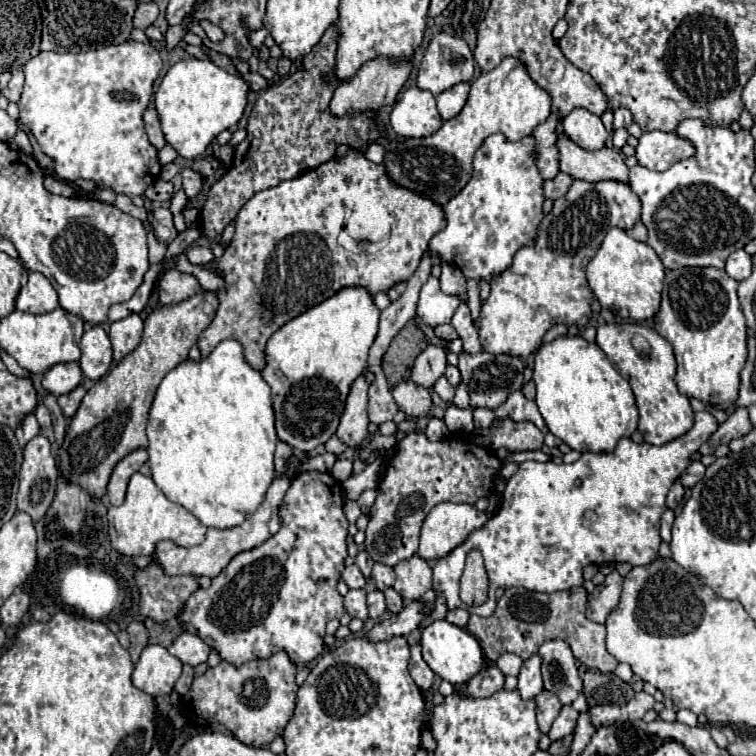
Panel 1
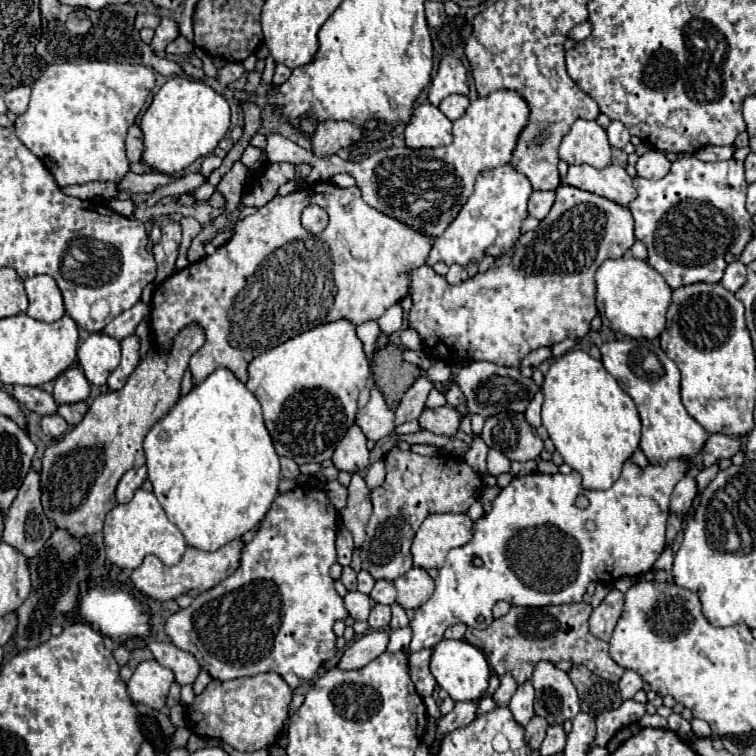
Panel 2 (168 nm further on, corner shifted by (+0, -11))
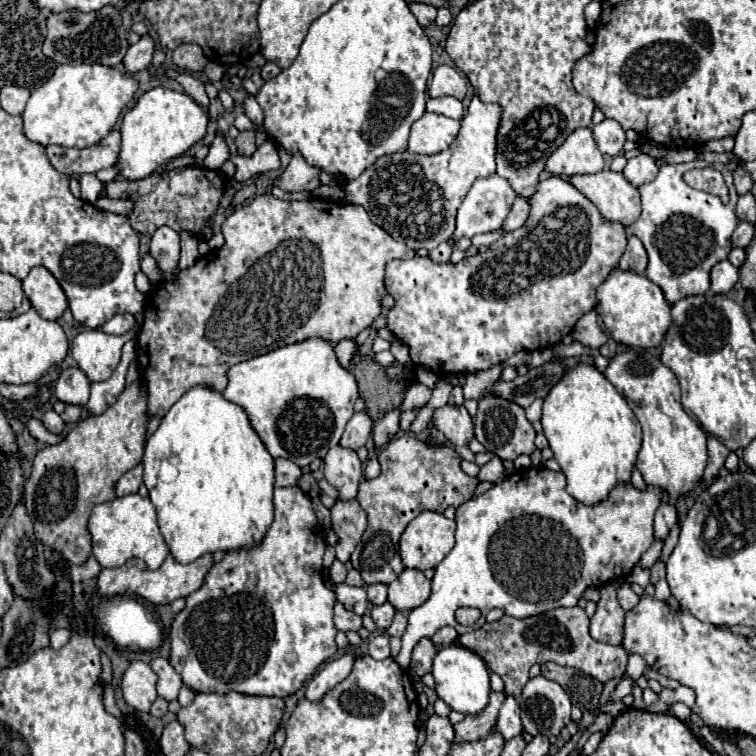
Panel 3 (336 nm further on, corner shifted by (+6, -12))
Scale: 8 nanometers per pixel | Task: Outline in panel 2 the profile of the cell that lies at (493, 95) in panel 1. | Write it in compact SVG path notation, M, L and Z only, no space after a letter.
M501 89L489 93L487 97L477 97L475 101L471 101L465 115L453 123L455 137L453 143L447 147L409 149L391 145L387 149L375 151L361 163L351 163L343 161L337 155L331 155L331 159L315 159L311 151L299 147L297 143L285 139L279 133L273 133L267 137L263 159L267 163L287 161L295 165L311 165L313 169L307 177L307 183L331 181L331 177L337 173L351 173L363 193L365 203L429 237L437 237L459 215L461 207L471 197L475 177L481 171L507 165L511 161L515 143L523 127L527 127L527 115L527 101L519 93L511 89Z

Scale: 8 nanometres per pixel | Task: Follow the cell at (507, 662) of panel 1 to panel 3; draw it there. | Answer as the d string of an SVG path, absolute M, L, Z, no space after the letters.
M493 692L489 706L485 708L483 714L479 716L465 716L461 722L453 726L455 730L455 740L453 742L477 742L489 736L493 732L495 722L497 722L497 712L501 708L501 702L505 700L503 692Z

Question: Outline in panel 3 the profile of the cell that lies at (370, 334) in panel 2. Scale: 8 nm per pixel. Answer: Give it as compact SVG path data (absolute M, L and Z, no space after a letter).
M341 340L341 342L335 346L335 352L337 352L339 364L345 368L345 366L351 362L353 354L357 352L357 348L355 348L355 342L353 342L353 340Z

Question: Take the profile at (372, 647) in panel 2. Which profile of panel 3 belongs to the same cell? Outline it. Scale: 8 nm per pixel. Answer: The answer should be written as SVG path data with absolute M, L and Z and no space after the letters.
M341 654L339 658L335 658L329 664L325 664L315 674L315 678L309 682L309 686L305 690L305 698L311 700L311 702L321 700L333 686L337 686L339 682L343 682L349 676L349 672L353 668L353 662L355 662L355 656Z

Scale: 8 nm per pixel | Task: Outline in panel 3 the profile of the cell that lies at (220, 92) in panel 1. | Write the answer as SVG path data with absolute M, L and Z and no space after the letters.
M151 88L139 96L137 104L127 110L121 122L121 152L115 168L119 176L127 180L143 180L151 176L165 162L185 154L195 142L205 136L207 112L185 92L175 92L171 88Z

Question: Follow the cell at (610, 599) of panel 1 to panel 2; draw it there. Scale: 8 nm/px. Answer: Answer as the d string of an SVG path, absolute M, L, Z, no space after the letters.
M613 589L601 601L601 605L597 609L593 609L591 619L589 619L589 631L601 641L609 641L609 637L615 629L615 623L621 617L621 611L623 611L623 593Z

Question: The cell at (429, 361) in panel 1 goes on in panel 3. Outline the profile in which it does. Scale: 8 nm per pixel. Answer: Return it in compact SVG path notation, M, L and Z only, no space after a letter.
M391 410L379 422L375 422L375 426L373 426L375 448L381 448L381 446L389 444L389 440L399 432L399 416L401 416L399 410Z

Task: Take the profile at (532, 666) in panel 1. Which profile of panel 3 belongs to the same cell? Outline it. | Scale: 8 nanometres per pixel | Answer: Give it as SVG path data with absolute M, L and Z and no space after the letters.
M507 696L501 710L499 710L499 718L497 718L497 726L495 726L497 734L503 736L505 742L509 742L511 738L519 736L523 732L521 726L521 718L519 718L519 704L513 696Z

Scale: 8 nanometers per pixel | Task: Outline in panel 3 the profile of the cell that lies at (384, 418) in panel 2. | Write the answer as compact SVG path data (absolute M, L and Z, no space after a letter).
M357 412L349 420L349 424L347 424L345 432L343 432L343 438L339 442L339 446L351 448L351 450L359 450L369 440L371 428L373 428L373 420L367 416L367 412Z

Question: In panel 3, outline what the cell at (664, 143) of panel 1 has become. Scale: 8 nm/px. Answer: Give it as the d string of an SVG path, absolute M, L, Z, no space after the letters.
M639 154L639 156L631 158L631 160L627 160L623 176L629 180L629 184L633 184L637 188L641 184L651 182L657 176L657 172L659 172L657 162L647 154Z

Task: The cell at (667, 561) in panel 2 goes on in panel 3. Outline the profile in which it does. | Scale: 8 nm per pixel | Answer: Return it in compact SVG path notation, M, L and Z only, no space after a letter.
M633 568L633 572L627 576L629 582L637 582L639 586L647 586L649 584L649 570L643 570L643 568Z

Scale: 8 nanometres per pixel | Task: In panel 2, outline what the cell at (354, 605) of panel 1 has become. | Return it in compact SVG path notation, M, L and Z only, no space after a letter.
M349 591L345 595L345 609L355 621L367 621L371 611L371 599L369 595L363 595L359 591Z

